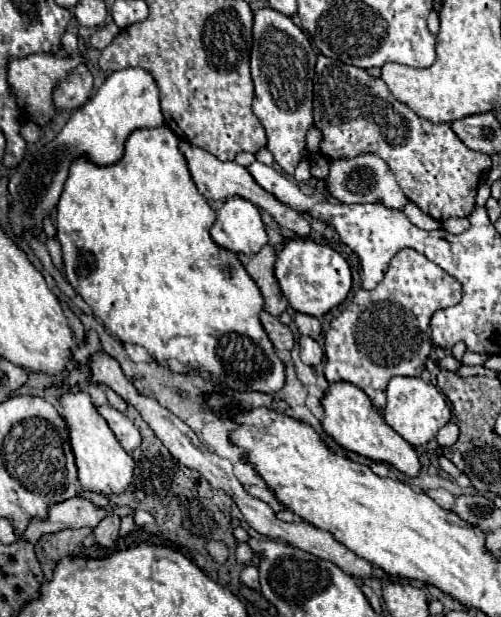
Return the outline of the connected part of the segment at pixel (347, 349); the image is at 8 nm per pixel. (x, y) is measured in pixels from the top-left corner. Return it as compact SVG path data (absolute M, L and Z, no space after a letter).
M409 248L397 252L377 288L359 288L345 310L331 320L329 330L325 332L325 378L329 382L347 380L359 386L371 398L375 408L385 408L385 388L393 376L421 376L425 370L425 362L433 346L429 334L433 312L455 306L461 302L461 294L461 282L457 282L451 274L445 274L445 270L427 260L423 254Z

